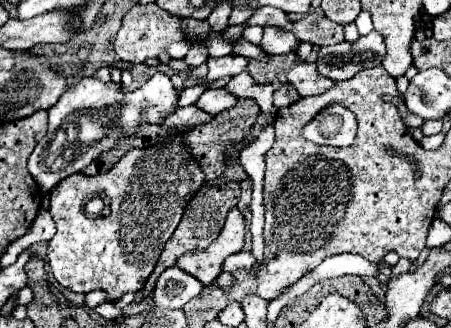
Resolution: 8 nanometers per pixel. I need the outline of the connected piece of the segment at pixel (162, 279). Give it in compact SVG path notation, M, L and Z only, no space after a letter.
M173 266L159 276L153 290L153 302L161 308L183 308L191 298L201 292L201 288L203 284L197 278Z

